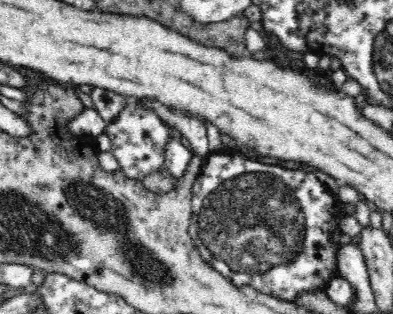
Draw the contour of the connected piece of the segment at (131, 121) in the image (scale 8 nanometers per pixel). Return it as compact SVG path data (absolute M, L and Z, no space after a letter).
M129 102L127 108L119 112L119 118L115 122L106 124L104 131L109 131L109 152L113 154L125 176L141 180L147 173L164 166L164 144L171 136L171 127L140 104Z

